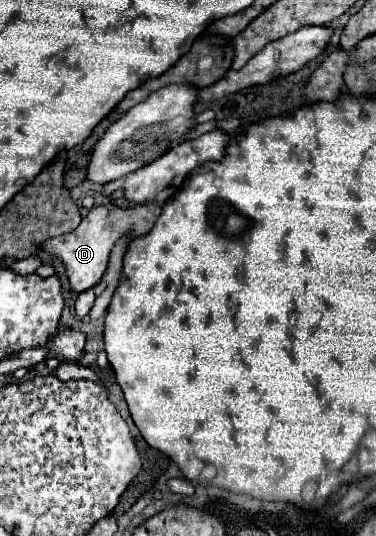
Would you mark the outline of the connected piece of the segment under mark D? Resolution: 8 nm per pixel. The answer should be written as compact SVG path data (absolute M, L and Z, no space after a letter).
M114 204L98 206L98 208L92 208L86 218L82 218L80 226L74 232L56 236L52 240L44 240L40 244L40 250L48 252L64 262L72 292L86 292L86 290L94 288L100 282L100 278L104 276L106 264L108 264L108 254L110 254L112 246L116 244L116 240L128 232L132 232L136 236L146 234L152 228L152 224L156 222L156 218L160 216L160 212L162 212L162 208L158 204L142 204L142 206L134 206L134 208L126 208L126 210L122 210Z

